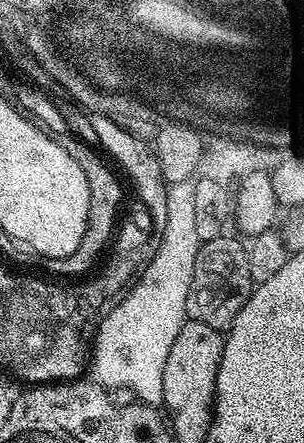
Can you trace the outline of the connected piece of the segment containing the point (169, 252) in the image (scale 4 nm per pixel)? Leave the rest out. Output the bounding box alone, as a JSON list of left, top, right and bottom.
[94,180,201,408]

